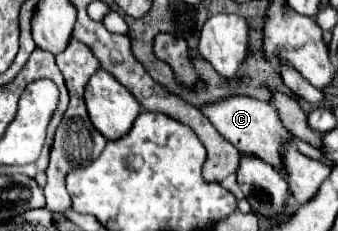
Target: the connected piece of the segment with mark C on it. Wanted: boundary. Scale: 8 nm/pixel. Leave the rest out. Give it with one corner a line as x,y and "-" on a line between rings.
226,96
212,104
204,104
202,112
216,126
216,130
228,142
232,142
242,154
254,154
272,166
282,166
280,152
282,152
282,144
288,142
290,134
288,134
288,130
284,130
282,122
270,102
260,102
250,96

